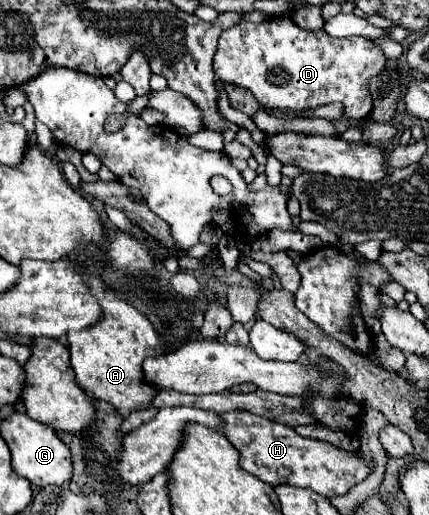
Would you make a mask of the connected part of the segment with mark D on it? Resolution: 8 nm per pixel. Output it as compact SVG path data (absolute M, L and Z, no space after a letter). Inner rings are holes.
M274 17L264 23L240 21L220 35L214 55L214 73L224 83L240 85L254 93L266 109L310 111L326 103L342 103L342 117L334 121L344 133L354 121L368 117L372 97L368 81L384 67L382 49L364 37L330 37L326 31L302 31L288 17Z

